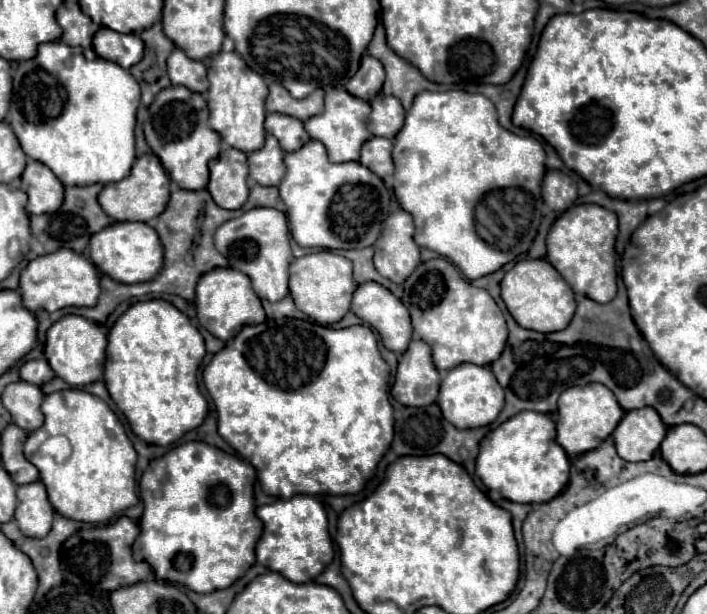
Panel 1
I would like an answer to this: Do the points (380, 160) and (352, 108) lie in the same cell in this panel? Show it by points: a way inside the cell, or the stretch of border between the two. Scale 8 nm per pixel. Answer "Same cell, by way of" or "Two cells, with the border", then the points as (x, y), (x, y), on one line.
Two cells, with the border (360, 161), (362, 146), (364, 145), (364, 142), (367, 142), (371, 138), (371, 135)

